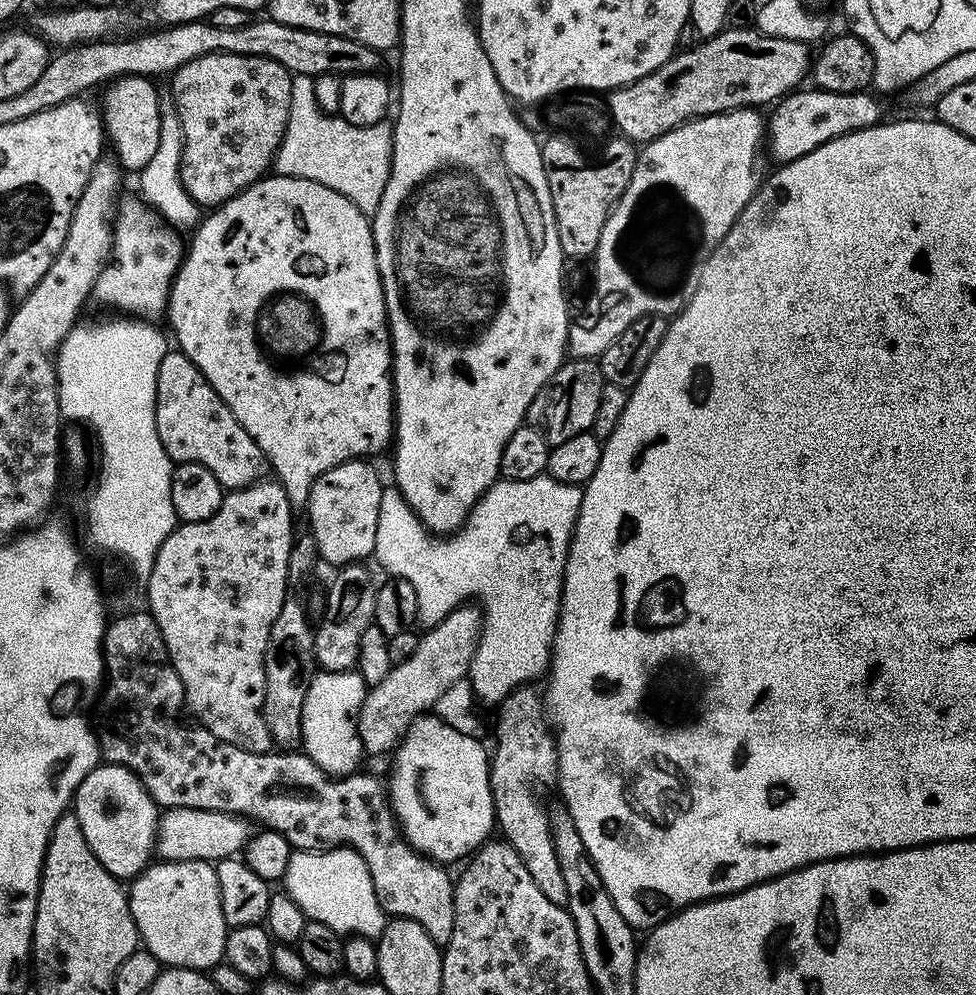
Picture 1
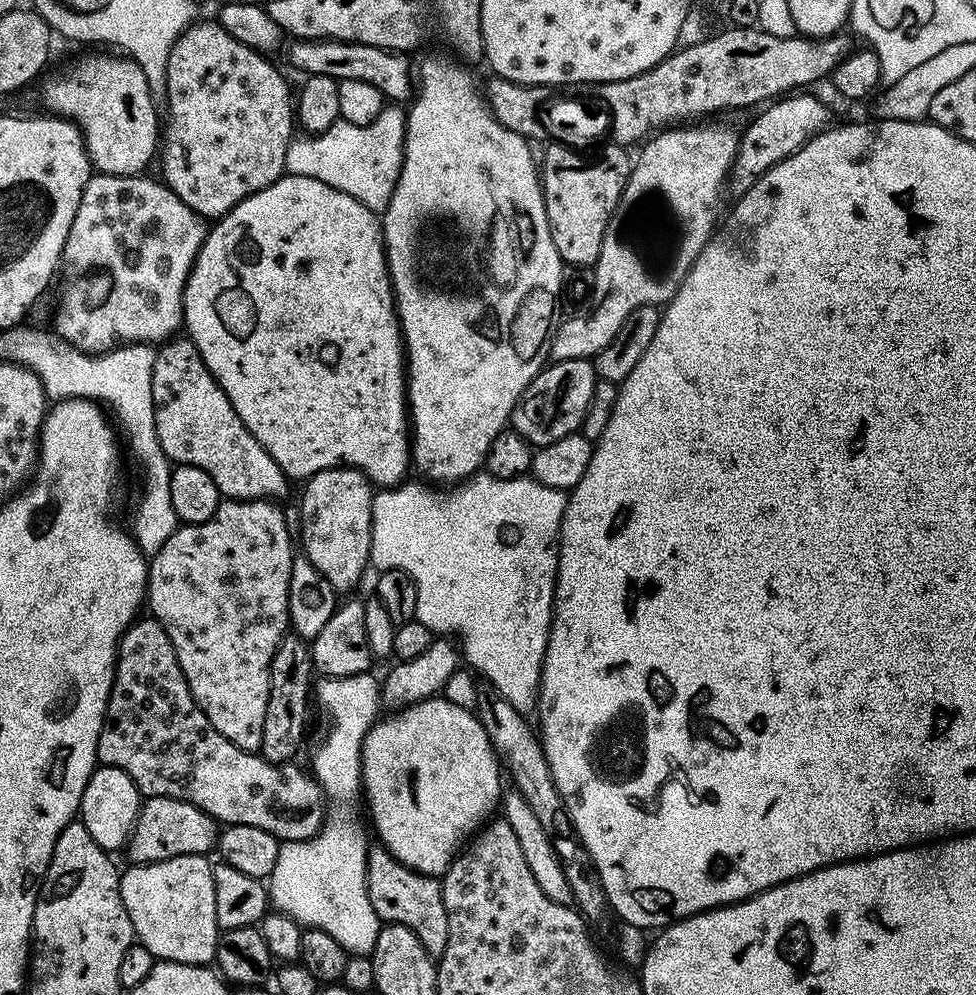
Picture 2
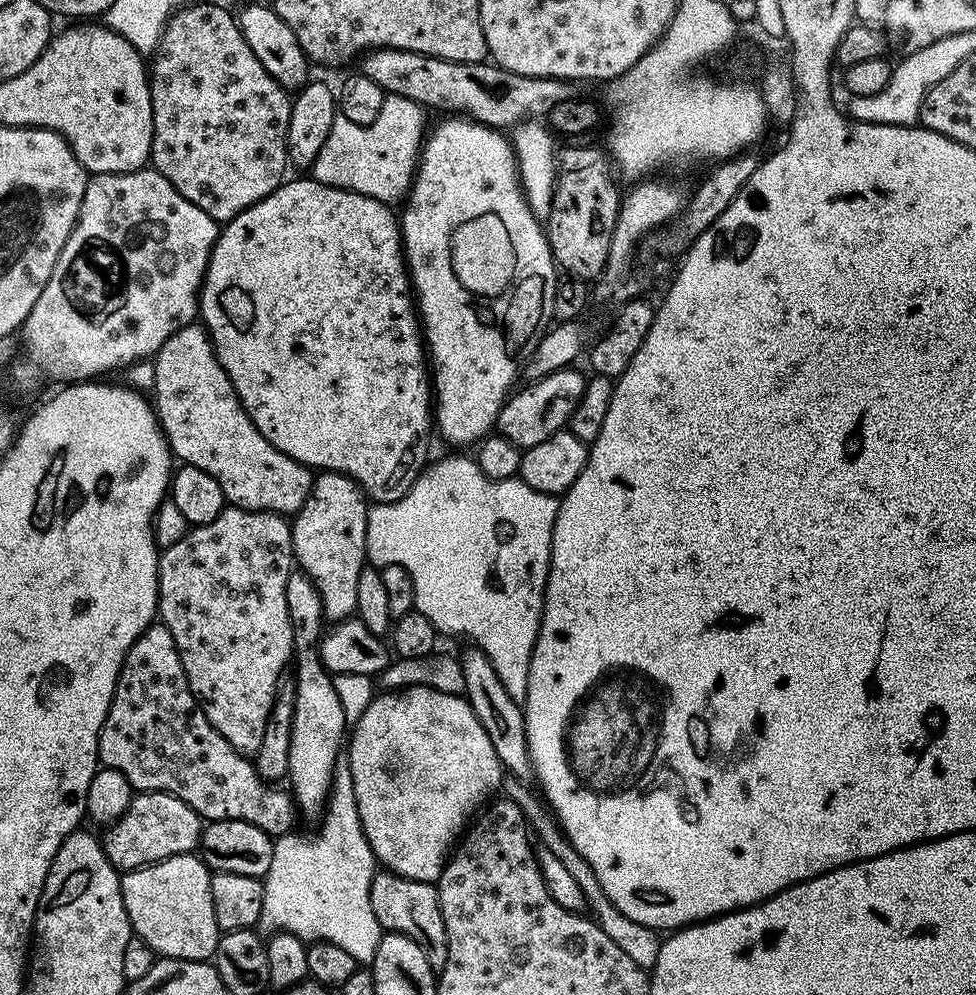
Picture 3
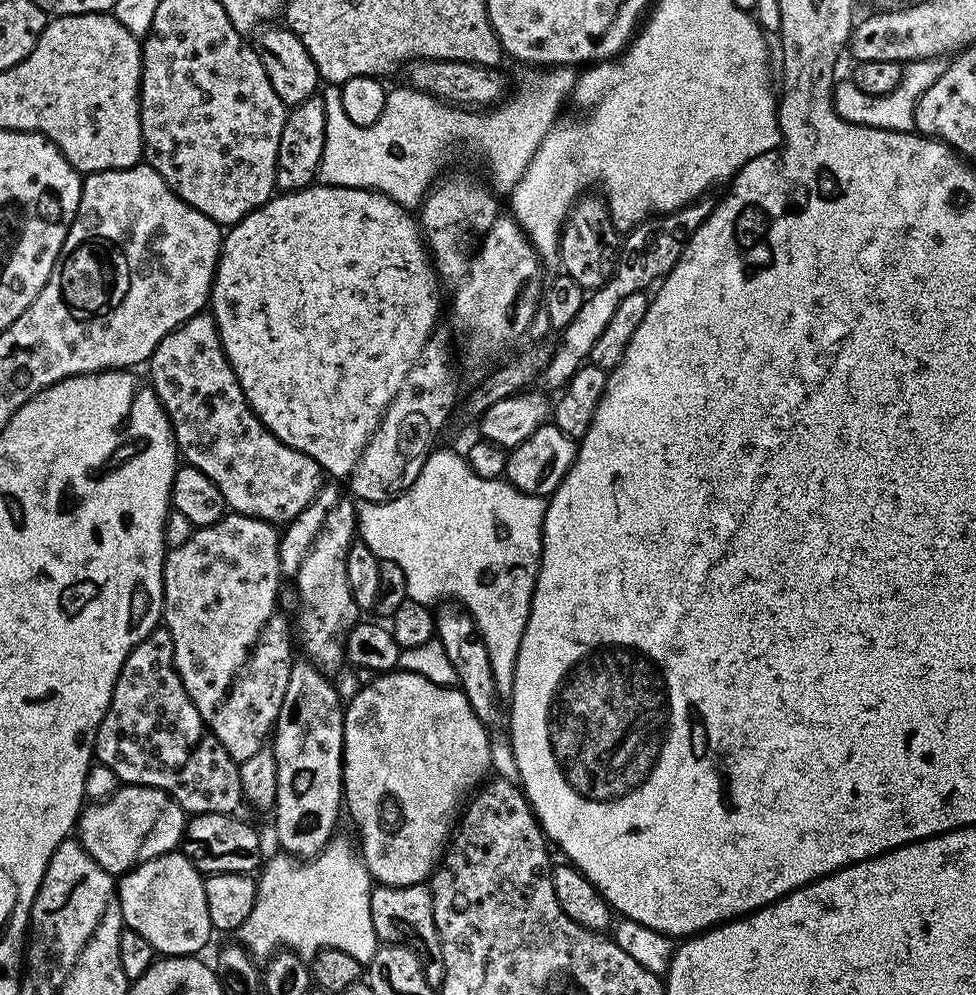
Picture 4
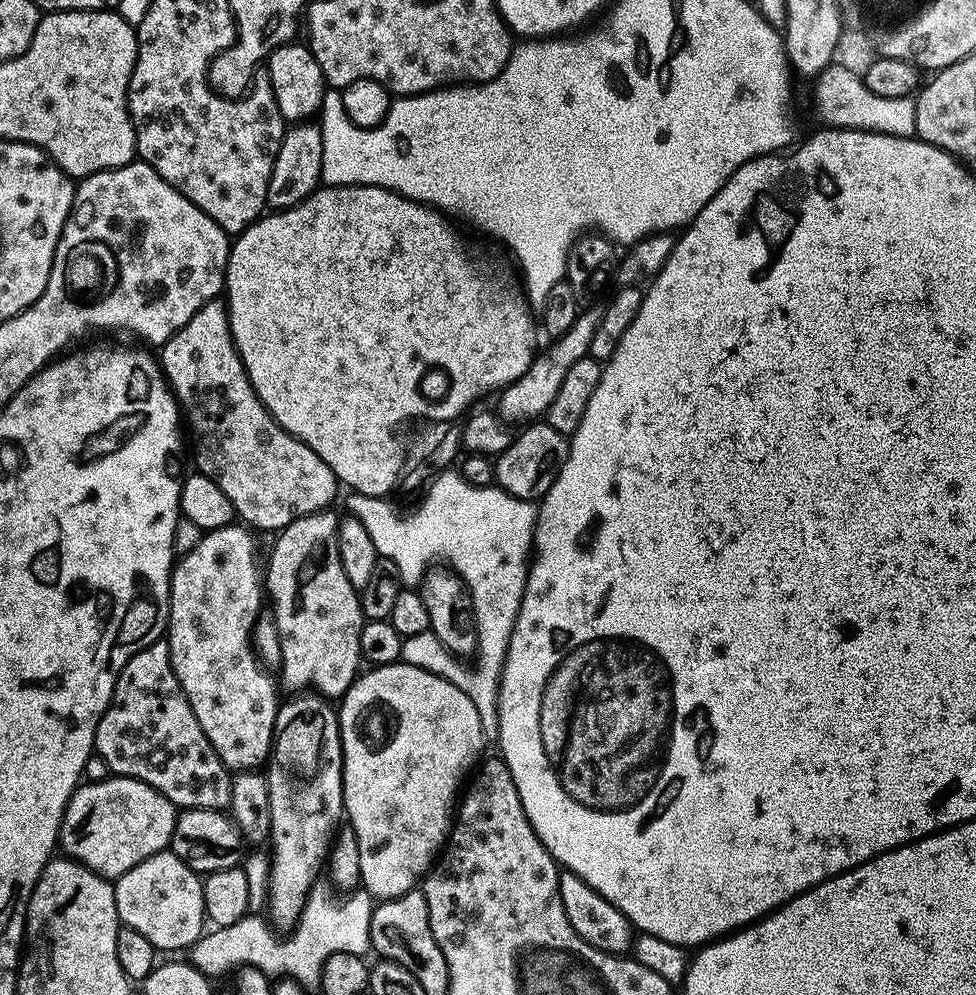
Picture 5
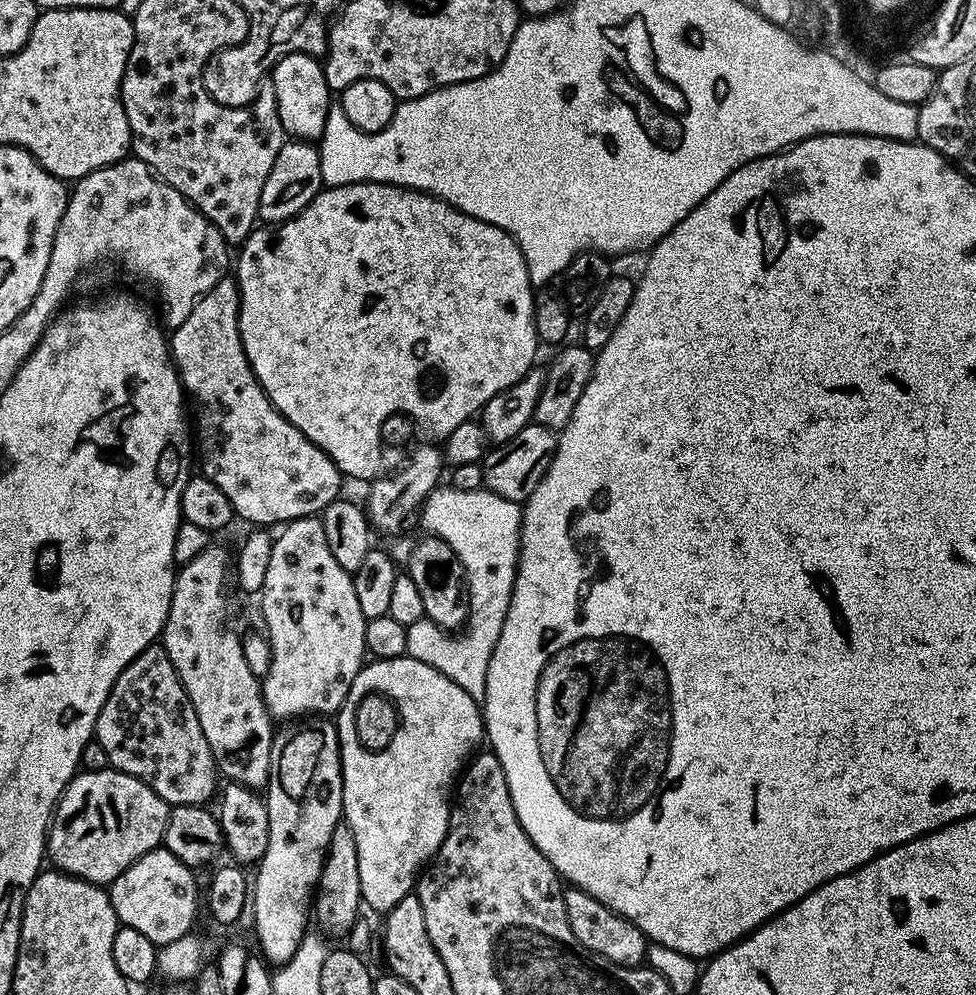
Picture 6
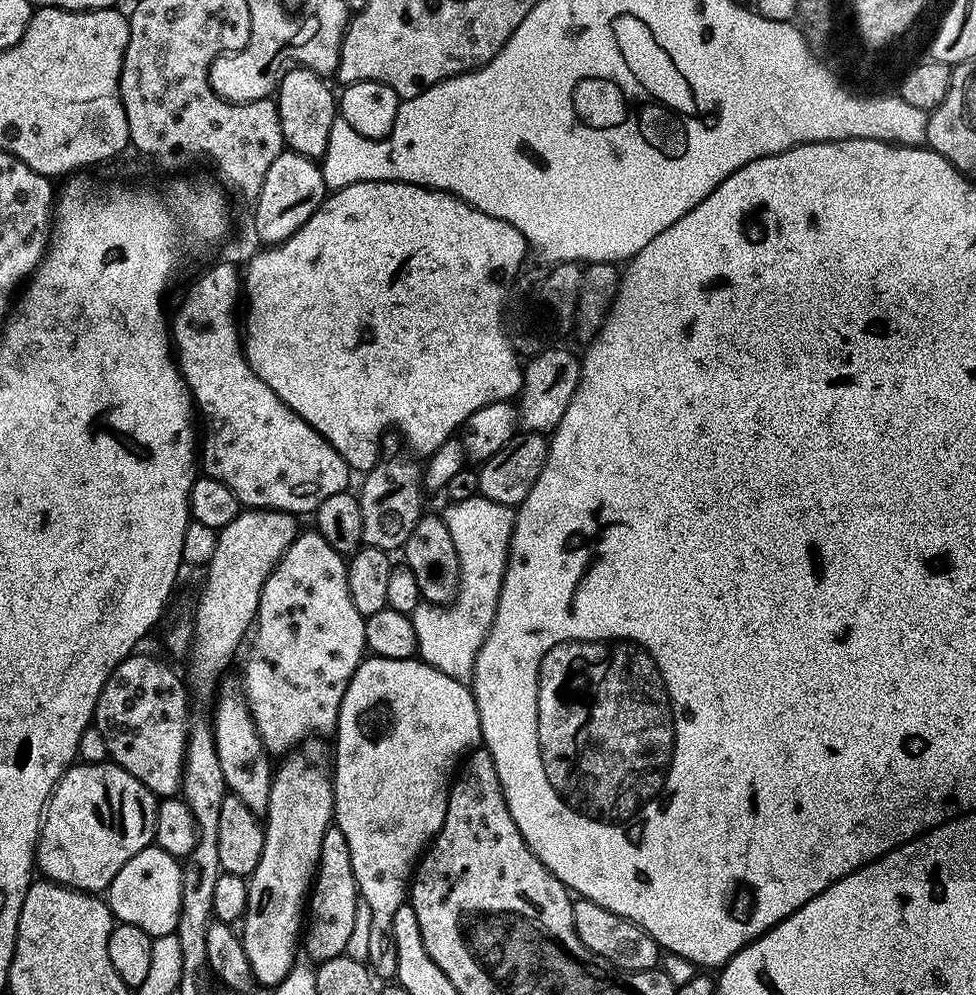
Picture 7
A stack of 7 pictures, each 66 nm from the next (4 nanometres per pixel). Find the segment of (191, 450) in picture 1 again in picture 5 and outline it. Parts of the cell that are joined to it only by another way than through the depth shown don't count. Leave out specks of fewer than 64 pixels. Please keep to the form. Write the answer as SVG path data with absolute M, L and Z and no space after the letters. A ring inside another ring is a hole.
M219 299L211 300L206 306L202 306L202 310L198 310L198 314L194 314L194 318L190 318L190 322L186 322L186 326L182 326L182 330L178 330L167 342L159 345L158 352L160 352L160 357L158 356L160 370L164 374L164 379L168 381L169 388L172 389L172 395L175 396L176 403L180 405L180 411L183 419L186 421L187 431L188 428L192 431L192 456L196 459L195 471L199 475L218 482L218 486L222 486L222 494L226 494L226 498L230 498L230 502L236 511L236 516L245 525L251 526L256 530L265 528L266 531L272 532L271 534L276 534L290 522L294 522L303 516L308 516L312 512L323 512L331 505L328 503L335 498L336 488L338 489L338 481L334 470L330 470L330 466L326 466L326 462L322 462L322 458L318 458L318 454L314 454L314 450L310 450L310 446L306 446L301 440L294 438L286 430L282 430L282 426L278 426L275 418L268 413L266 406L258 398L258 394L246 374L244 363L238 354L236 343L230 330L227 307Z

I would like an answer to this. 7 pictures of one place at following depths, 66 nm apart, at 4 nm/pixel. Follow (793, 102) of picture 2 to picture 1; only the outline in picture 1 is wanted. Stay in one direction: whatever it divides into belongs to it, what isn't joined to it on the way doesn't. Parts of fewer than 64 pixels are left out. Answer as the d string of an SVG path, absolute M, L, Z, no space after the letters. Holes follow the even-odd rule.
M808 86L805 92L802 91L789 92L771 109L772 117L767 117L766 152L776 159L777 165L794 162L834 138L881 123L883 116L880 115L884 112L880 105L881 97L871 91L838 94L824 92L815 86Z

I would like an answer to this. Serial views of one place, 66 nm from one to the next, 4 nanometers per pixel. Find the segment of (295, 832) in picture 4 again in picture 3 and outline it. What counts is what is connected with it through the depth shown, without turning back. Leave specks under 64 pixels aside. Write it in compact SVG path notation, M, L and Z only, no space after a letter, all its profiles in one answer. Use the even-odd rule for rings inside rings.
M298 568L293 569L287 579L286 602L292 626L294 668L296 664L295 708L287 779L299 813L316 820L323 815L328 800L333 770L344 744L348 721L342 710L341 699L334 690L333 677L319 658L325 621L321 595L312 580Z

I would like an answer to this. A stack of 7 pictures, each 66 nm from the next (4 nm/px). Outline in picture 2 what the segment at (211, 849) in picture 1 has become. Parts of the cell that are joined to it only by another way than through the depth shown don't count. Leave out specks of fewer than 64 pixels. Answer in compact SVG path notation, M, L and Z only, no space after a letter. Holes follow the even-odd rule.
M150 796L143 801L140 816L136 819L136 829L126 845L126 853L133 865L153 864L159 860L169 860L179 856L208 854L217 847L218 824L201 808L190 802L175 800L169 796Z

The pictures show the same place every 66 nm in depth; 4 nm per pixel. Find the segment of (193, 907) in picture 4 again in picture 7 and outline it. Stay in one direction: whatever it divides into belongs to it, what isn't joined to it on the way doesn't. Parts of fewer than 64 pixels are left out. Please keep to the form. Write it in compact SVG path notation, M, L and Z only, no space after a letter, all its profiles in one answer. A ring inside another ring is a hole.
M149 846L138 850L118 870L112 884L106 890L106 903L112 910L113 917L119 923L138 926L147 936L158 937L175 933L176 918L180 911L182 898L181 861L166 854L166 850Z

